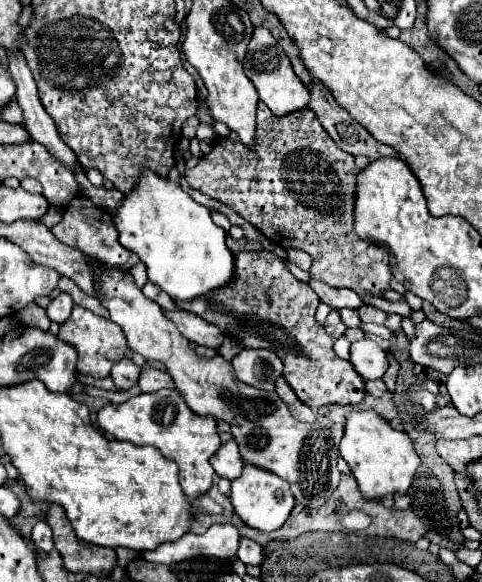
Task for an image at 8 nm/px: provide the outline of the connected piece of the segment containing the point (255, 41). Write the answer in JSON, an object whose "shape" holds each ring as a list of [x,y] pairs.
{"shape":[[[255,28],[249,48],[247,48],[247,56],[243,60],[243,68],[245,68],[247,78],[255,84],[259,98],[269,106],[269,110],[273,114],[285,116],[289,112],[295,112],[295,110],[301,110],[307,106],[307,98],[311,96],[311,92],[297,78],[287,54],[279,46],[279,42],[269,34],[267,28]]]}

